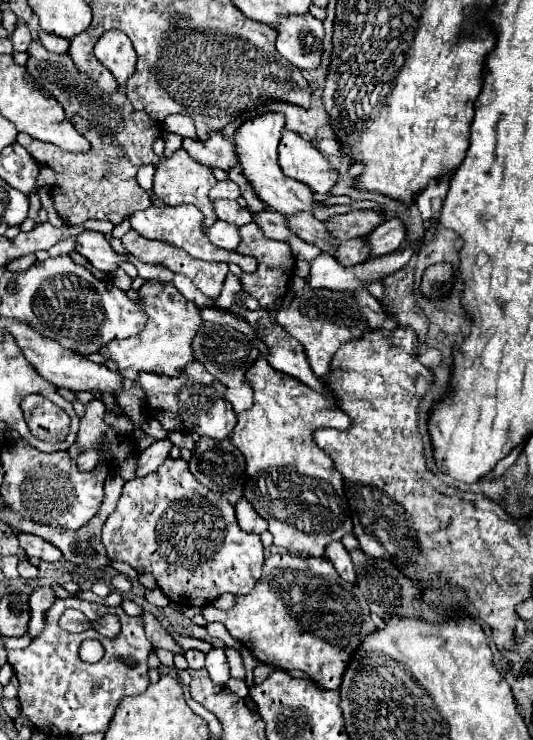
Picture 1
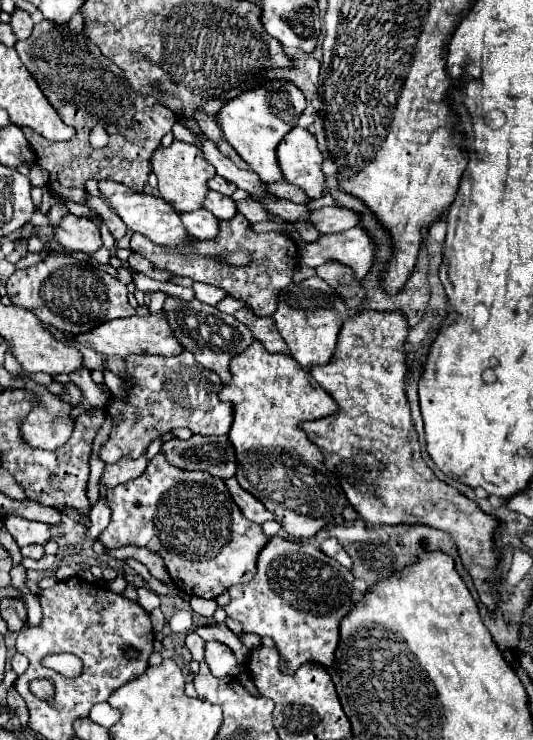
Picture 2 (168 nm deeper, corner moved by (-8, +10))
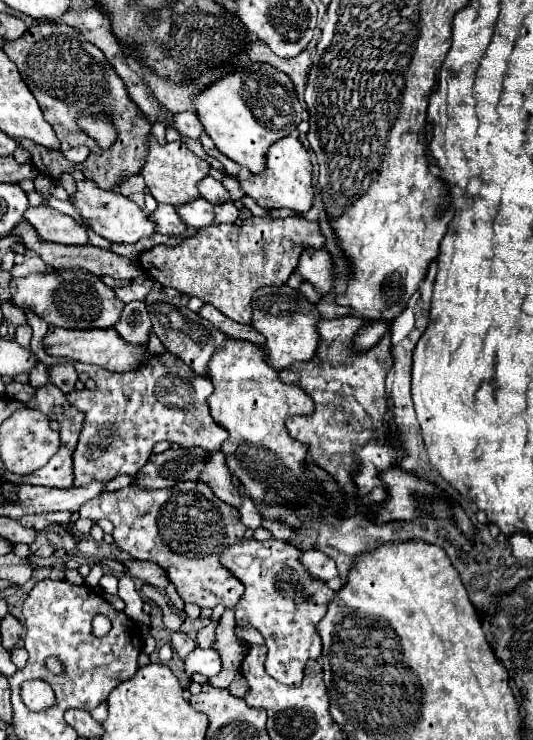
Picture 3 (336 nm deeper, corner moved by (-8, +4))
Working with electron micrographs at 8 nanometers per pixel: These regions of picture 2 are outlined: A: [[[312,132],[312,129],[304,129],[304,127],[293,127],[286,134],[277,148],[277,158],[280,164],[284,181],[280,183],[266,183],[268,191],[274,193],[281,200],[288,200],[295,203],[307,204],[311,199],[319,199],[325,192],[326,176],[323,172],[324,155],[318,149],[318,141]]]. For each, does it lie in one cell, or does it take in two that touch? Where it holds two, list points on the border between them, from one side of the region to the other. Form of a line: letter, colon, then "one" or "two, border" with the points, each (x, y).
A: two, border (284, 180), (295, 184), (311, 198)

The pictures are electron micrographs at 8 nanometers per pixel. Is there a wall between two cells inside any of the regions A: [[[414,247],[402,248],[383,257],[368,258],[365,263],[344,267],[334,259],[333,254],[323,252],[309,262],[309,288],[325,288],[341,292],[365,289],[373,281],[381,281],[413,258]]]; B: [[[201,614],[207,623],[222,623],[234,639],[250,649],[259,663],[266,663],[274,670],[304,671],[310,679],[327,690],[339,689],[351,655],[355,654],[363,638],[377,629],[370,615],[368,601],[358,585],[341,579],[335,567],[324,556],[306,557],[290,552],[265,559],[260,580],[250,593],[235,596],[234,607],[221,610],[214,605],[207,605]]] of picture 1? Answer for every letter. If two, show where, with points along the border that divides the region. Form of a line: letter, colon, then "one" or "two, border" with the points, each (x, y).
A: one
B: one

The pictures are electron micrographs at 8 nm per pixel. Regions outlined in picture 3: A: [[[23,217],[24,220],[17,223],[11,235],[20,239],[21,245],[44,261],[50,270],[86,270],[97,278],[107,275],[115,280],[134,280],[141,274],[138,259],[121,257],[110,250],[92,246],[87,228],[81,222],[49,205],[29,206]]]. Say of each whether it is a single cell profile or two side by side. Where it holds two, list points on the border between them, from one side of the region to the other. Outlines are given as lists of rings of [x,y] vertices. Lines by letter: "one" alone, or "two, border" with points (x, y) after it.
A: two, border (24, 220), (42, 238), (49, 242), (72, 245), (88, 244)

